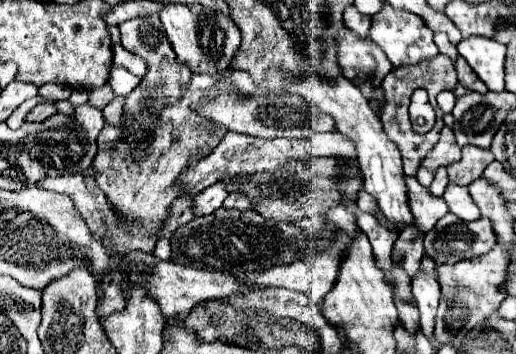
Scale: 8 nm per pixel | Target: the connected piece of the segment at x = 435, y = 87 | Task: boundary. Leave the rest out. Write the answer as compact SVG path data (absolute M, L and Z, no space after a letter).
M438 55L436 61L432 61L432 65L406 65L406 67L398 67L398 69L392 69L386 79L382 81L382 91L384 91L384 109L380 111L380 119L382 119L382 125L384 125L384 131L388 135L388 139L400 149L402 153L402 161L404 161L404 173L406 175L414 175L420 167L420 163L424 161L424 157L428 155L428 151L436 145L436 135L418 135L412 128L412 124L409 118L409 104L410 95L412 91L418 87L427 88L429 94L429 100L434 109L436 109L437 101L436 97L441 91L453 91L458 85L456 69L454 69L454 63L444 57L444 55Z

